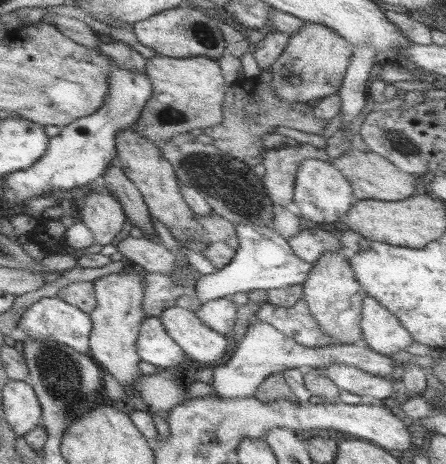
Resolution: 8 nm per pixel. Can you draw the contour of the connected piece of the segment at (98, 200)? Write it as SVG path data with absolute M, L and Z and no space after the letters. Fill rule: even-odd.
M98 187L90 193L83 201L79 201L81 207L82 222L90 228L95 237L96 244L105 247L111 244L113 238L122 230L127 216L124 214L122 205L106 188Z

